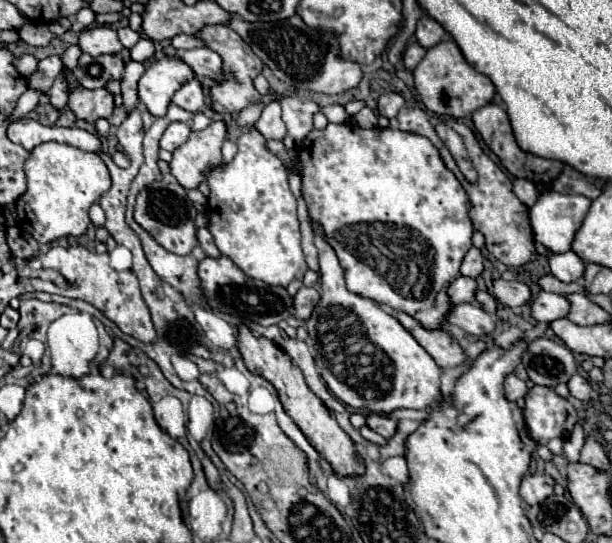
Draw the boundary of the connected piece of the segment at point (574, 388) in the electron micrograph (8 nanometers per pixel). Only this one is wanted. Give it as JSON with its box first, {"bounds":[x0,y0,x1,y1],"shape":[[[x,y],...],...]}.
{"bounds":[568,374,594,402],"shape":[[[572,374],[570,378],[568,378],[568,390],[570,390],[570,394],[574,396],[574,398],[578,398],[578,400],[582,400],[582,402],[586,402],[586,400],[590,400],[590,396],[594,394],[594,390],[592,390],[592,386],[590,386],[590,382],[582,376],[582,374]]]}

